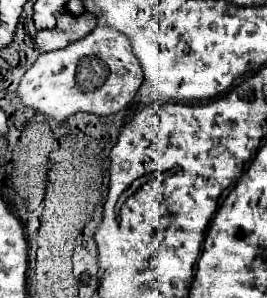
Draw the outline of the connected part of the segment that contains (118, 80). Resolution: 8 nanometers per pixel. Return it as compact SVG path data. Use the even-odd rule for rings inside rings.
M96 26L88 36L62 50L42 52L36 64L24 74L18 96L26 106L60 122L76 112L108 116L124 110L132 102L142 78L144 74L132 54L128 36L112 26Z

